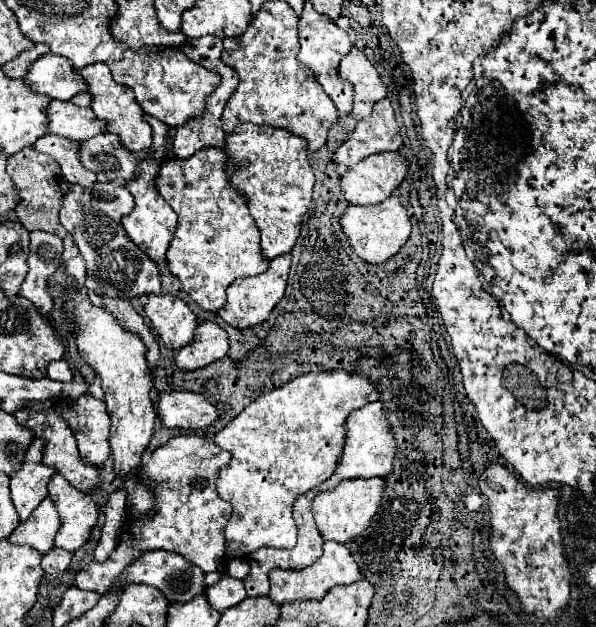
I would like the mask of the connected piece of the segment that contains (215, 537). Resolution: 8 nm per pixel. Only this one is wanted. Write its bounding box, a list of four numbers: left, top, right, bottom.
[75,434,231,596]

